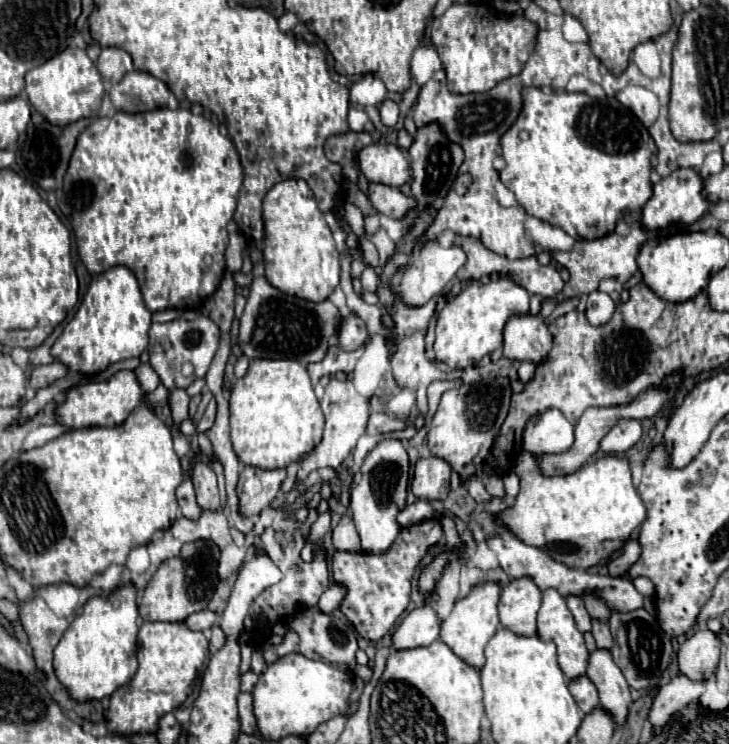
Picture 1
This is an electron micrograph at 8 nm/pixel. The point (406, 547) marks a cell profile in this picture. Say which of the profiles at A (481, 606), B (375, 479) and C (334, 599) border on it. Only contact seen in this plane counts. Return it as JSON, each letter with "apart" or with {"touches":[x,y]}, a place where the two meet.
{"A":"apart","B":{"touches":[387,549]},"C":{"touches":[345,592]}}

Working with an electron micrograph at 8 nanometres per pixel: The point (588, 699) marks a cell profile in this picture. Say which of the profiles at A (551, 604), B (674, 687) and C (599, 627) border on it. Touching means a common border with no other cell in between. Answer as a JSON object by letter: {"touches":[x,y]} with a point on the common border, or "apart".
{"A":{"touches":[576,677]},"B":"apart","C":"apart"}

